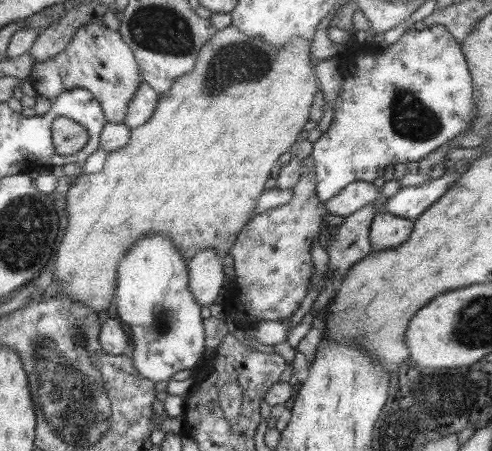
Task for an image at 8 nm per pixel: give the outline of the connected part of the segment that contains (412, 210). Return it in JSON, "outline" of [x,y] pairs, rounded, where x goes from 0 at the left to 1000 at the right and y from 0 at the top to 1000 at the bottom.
{"outline":[[[904,381],[900,390],[878,399],[870,392],[858,410],[825,412],[799,435],[785,441],[780,466],[799,477],[850,486],[868,461],[874,461],[911,421],[911,412],[933,395],[929,381]]]}

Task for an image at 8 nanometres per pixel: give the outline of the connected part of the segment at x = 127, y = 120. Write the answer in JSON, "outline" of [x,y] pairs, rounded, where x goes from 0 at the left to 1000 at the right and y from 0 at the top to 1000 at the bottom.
{"outline":[[[291,177],[280,200],[276,200],[272,217],[264,222],[260,248],[256,248],[248,271],[264,284],[297,275],[309,262],[313,244],[317,244],[321,217],[323,208]]]}

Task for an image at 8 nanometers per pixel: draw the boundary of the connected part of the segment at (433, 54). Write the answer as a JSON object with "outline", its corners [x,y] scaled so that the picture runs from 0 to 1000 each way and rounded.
{"outline":[[[876,58],[864,60],[860,67],[848,67],[833,60],[829,69],[805,93],[805,120],[797,120],[797,106],[793,111],[780,109],[780,115],[772,111],[760,111],[756,115],[760,124],[760,137],[744,137],[744,146],[711,146],[695,160],[695,191],[691,191],[691,204],[687,204],[687,217],[679,226],[677,262],[671,282],[654,295],[654,302],[636,319],[634,350],[638,350],[638,373],[642,377],[642,421],[646,439],[659,450],[671,439],[679,439],[691,430],[691,424],[713,404],[752,404],[756,406],[764,395],[780,390],[780,377],[785,368],[793,364],[827,364],[829,359],[852,359],[868,341],[874,341],[880,333],[886,333],[892,324],[911,317],[919,306],[927,306],[935,295],[947,290],[947,284],[959,275],[963,266],[963,253],[967,253],[967,231],[963,231],[961,215],[961,177],[945,131],[941,111],[935,98],[921,84],[913,67],[907,67],[907,58]]]}

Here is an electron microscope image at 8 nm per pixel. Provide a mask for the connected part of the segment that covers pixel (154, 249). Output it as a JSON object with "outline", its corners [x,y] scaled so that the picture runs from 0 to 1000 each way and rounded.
{"outline":[[[301,523],[280,530],[242,579],[236,650],[228,670],[236,674],[236,692],[250,718],[260,718],[268,743],[264,774],[258,778],[280,827],[313,849],[341,847],[354,829],[370,820],[396,820],[409,809],[415,787],[417,732],[409,681],[398,661],[386,652],[384,596],[380,581],[350,545],[337,523]]]}

